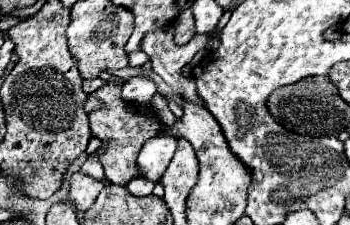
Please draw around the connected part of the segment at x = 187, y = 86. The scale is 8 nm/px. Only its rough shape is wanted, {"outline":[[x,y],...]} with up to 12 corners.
{"outline":[[172,27],[144,35],[140,49],[182,99],[204,105],[194,78],[182,67],[206,47],[210,35],[194,35],[184,47]]}

